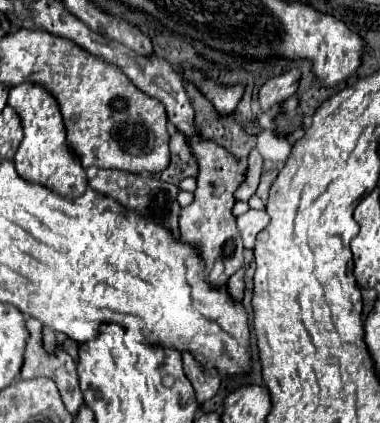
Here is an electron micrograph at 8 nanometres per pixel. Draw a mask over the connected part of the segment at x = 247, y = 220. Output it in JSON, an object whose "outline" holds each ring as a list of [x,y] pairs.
{"outline":[[[249,210],[237,218],[237,226],[243,236],[245,248],[253,248],[257,234],[269,224],[269,216],[265,210]]]}

